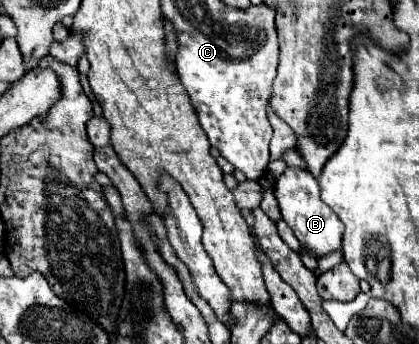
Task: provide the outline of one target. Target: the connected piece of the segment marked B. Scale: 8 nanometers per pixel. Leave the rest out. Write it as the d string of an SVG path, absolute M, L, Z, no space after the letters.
M288 167L286 173L276 179L274 195L278 199L278 205L280 205L280 211L282 211L282 219L290 225L290 229L294 231L294 235L298 237L298 241L304 247L312 249L320 257L326 257L328 253L342 249L344 225L338 219L338 215L326 203L322 203L318 181L308 171Z

